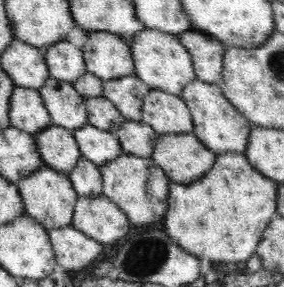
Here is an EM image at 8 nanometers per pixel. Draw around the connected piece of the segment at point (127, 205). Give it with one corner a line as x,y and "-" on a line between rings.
123,154
101,165
100,171
102,194
128,216
131,224
151,224
163,219
168,209
171,180
152,158

